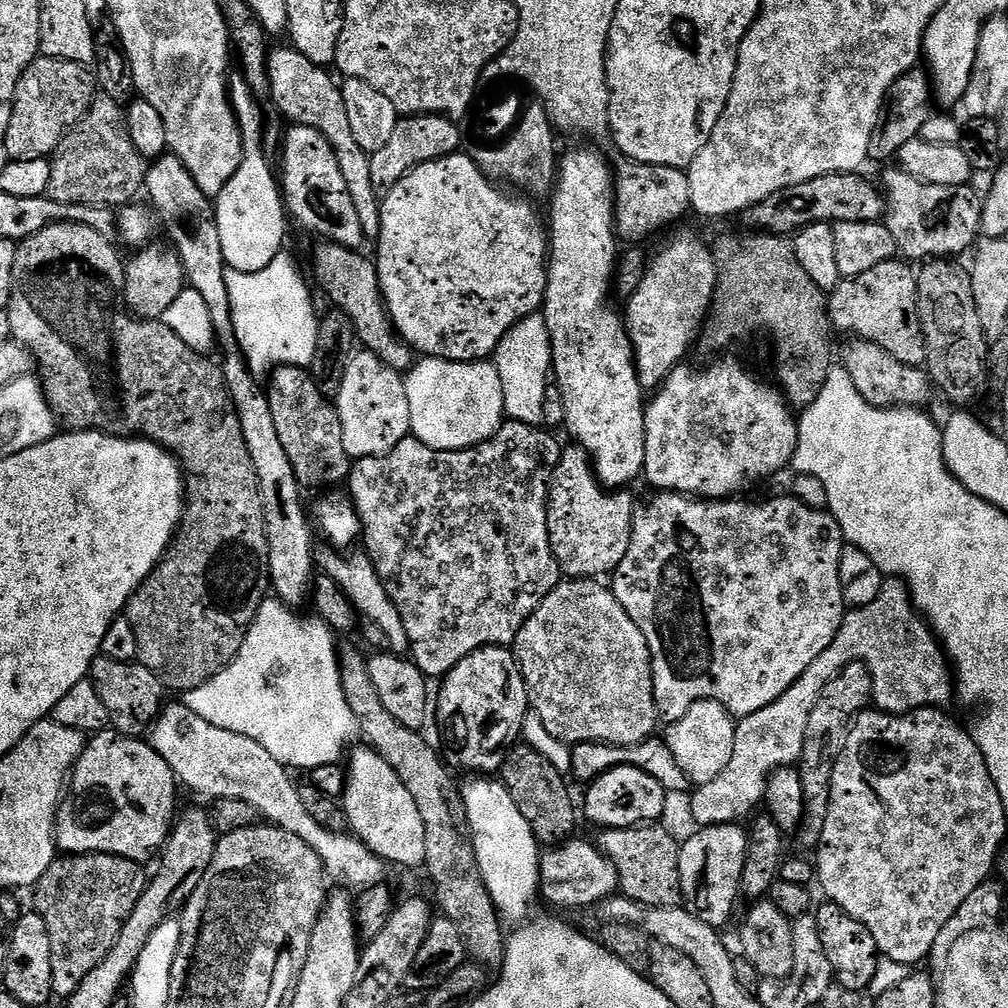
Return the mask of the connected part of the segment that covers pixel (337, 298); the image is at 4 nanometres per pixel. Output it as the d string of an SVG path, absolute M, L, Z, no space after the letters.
M320 242L317 245L312 252L312 272L316 275L317 284L315 287L320 287L336 303L333 305L350 318L363 351L374 354L395 372L407 373L414 363L414 350L405 340L401 340L396 325L392 323L388 303L384 301L380 289L375 263L371 259L367 260L363 256L365 253L355 248L331 242Z

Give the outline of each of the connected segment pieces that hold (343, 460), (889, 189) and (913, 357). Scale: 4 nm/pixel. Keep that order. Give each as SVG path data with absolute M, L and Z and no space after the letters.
M280 367L271 373L269 382L266 395L274 426L301 487L308 489L345 483L353 461L343 445L341 418L335 405L321 393L315 377L305 368Z
M893 166L885 174L882 188L886 193L886 223L894 234L897 253L905 261L960 258L968 247L971 249L977 243L981 235L982 200L979 195L976 197L972 186L934 186L914 178L899 166Z
M897 258L874 266L874 270L866 270L866 274L841 279L835 292L828 296L828 319L837 333L849 332L849 337L874 342L882 346L882 350L894 354L898 362L918 368L926 361L926 342L916 297L917 273L907 267L911 268L903 259Z

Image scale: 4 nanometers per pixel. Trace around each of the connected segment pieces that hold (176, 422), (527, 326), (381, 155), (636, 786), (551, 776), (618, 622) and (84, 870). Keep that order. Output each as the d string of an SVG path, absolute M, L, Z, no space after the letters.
M61 222L46 226L38 234L23 241L16 249L14 262L14 282L12 283L12 297L6 309L10 318L12 339L17 340L22 346L34 354L38 369L40 387L44 390L44 397L52 407L52 413L57 421L70 432L101 432L107 436L127 436L129 438L143 438L152 440L155 444L171 452L176 458L176 463L182 469L186 481L186 503L180 527L176 530L167 552L161 558L156 569L145 578L138 590L128 600L126 618L134 626L134 635L138 637L138 654L136 660L146 670L156 675L165 689L172 688L177 694L183 694L202 686L210 678L214 678L235 656L240 653L244 645L244 636L252 624L252 619L258 614L262 602L269 595L270 581L268 579L268 563L270 562L270 546L266 534L266 522L262 510L262 498L258 486L258 474L254 474L254 462L250 462L250 450L246 450L246 438L242 438L242 422L238 422L236 407L228 393L224 381L221 365L216 364L203 352L190 350L174 330L167 328L160 320L142 320L127 311L122 303L124 295L124 270L125 261L120 261L113 241L109 237L98 234L85 224L69 224Z
M543 315L527 316L513 326L498 342L494 353L498 378L502 378L504 415L523 424L544 424L544 403L550 391L552 367L552 335Z
M404 116L397 119L394 134L382 150L371 153L370 178L377 190L387 190L398 183L410 170L443 156L454 156L461 151L460 127L451 116Z
M618 766L597 780L587 785L588 793L584 796L582 812L588 815L592 824L597 824L597 829L605 828L638 828L651 825L664 812L670 800L669 793L650 774L638 770L634 766Z
M523 742L509 748L504 757L502 783L508 789L510 798L514 798L514 806L518 806L518 810L522 810L522 818L526 818L526 822L530 822L530 830L536 835L537 841L552 846L557 842L567 841L575 833L572 831L576 828L578 808L577 805L576 808L572 805L572 796L568 793L569 781L566 779L565 773L554 770L554 766L550 766L550 762L546 762L546 758L542 758L542 754L538 754L538 750L534 750L529 744Z
M565 579L540 603L516 635L514 655L520 663L528 687L531 711L542 718L542 726L554 738L571 746L582 742L598 742L614 746L630 746L649 739L658 725L656 699L652 685L652 659L646 638L638 626L622 610L622 602L599 579Z
M86 852L82 856L61 855L42 874L36 883L34 895L36 904L34 911L46 922L46 930L50 930L50 974L52 975L53 997L67 998L72 996L82 980L94 970L106 954L110 954L110 946L120 937L126 918L138 906L138 898L144 893L144 888L150 879L149 873L144 873L143 863L127 860L121 856L111 856L101 852Z

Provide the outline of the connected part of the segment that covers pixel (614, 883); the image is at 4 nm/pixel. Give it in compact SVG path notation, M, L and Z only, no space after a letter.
M569 839L559 846L552 846L540 858L540 887L543 899L548 899L556 908L588 908L591 904L603 905L617 895L620 879L618 870L614 870L614 862L600 851L595 843L587 844L584 840Z

